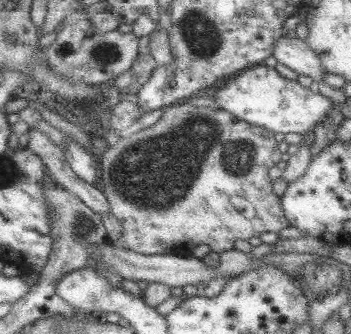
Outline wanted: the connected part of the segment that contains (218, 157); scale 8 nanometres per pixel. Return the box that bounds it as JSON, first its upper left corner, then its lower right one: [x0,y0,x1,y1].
[102,102,290,255]

